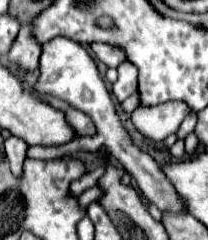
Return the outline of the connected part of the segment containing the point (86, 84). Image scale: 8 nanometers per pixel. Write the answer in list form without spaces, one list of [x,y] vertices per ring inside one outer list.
[[[55,37],[51,39],[47,45],[43,45],[41,49],[41,57],[39,57],[39,81],[33,85],[33,91],[39,95],[53,95],[61,101],[67,101],[67,105],[87,113],[95,127],[97,127],[97,135],[93,136],[77,136],[65,145],[57,145],[57,147],[29,147],[27,157],[33,159],[55,159],[55,157],[63,157],[63,155],[73,155],[79,151],[87,151],[87,153],[95,153],[101,147],[107,147],[111,157],[115,161],[119,161],[125,171],[131,173],[131,177],[135,179],[137,187],[141,189],[141,193],[145,195],[145,199],[153,205],[159,207],[159,211],[167,211],[167,213],[183,213],[185,205],[181,201],[181,197],[177,195],[175,187],[171,187],[171,181],[163,175],[161,167],[157,165],[157,161],[153,157],[149,157],[145,151],[141,151],[127,135],[127,131],[123,129],[117,113],[115,113],[115,105],[111,101],[111,95],[103,83],[103,79],[99,77],[97,65],[91,59],[91,55],[75,41],[65,39],[65,37]]]

